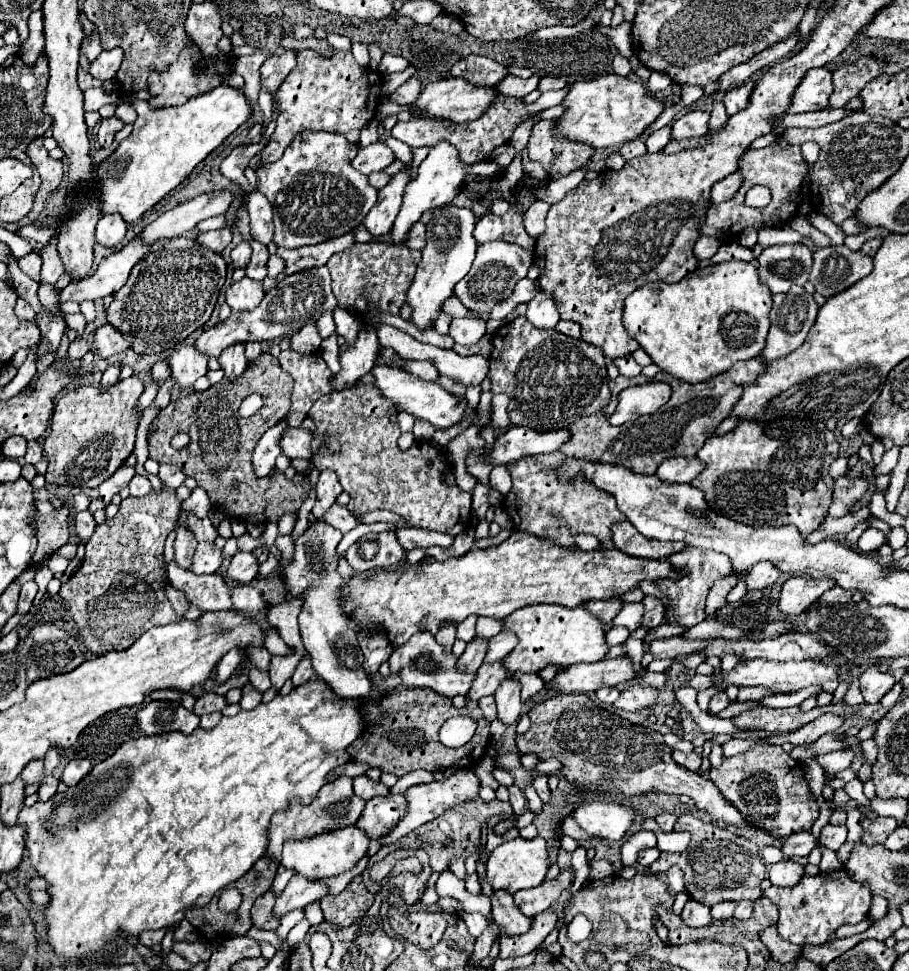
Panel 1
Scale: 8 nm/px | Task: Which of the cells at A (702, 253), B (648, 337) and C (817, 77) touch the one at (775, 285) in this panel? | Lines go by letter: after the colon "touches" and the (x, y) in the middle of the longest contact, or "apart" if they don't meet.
A: apart
B: touches (760, 279)
C: apart

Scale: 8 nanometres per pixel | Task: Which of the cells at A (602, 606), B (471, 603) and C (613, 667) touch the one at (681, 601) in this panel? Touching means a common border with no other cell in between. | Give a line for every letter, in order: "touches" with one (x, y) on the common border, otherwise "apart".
A: apart
B: touches (672, 567)
C: apart

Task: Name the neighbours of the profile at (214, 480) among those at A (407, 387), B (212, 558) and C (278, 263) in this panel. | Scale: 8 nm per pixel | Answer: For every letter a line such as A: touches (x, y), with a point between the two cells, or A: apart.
A: apart
B: apart
C: apart

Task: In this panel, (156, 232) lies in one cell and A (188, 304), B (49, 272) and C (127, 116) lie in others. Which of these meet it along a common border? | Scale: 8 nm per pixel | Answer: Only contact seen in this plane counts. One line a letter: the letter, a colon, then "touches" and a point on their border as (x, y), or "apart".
A: touches (168, 239)
B: apart
C: apart

